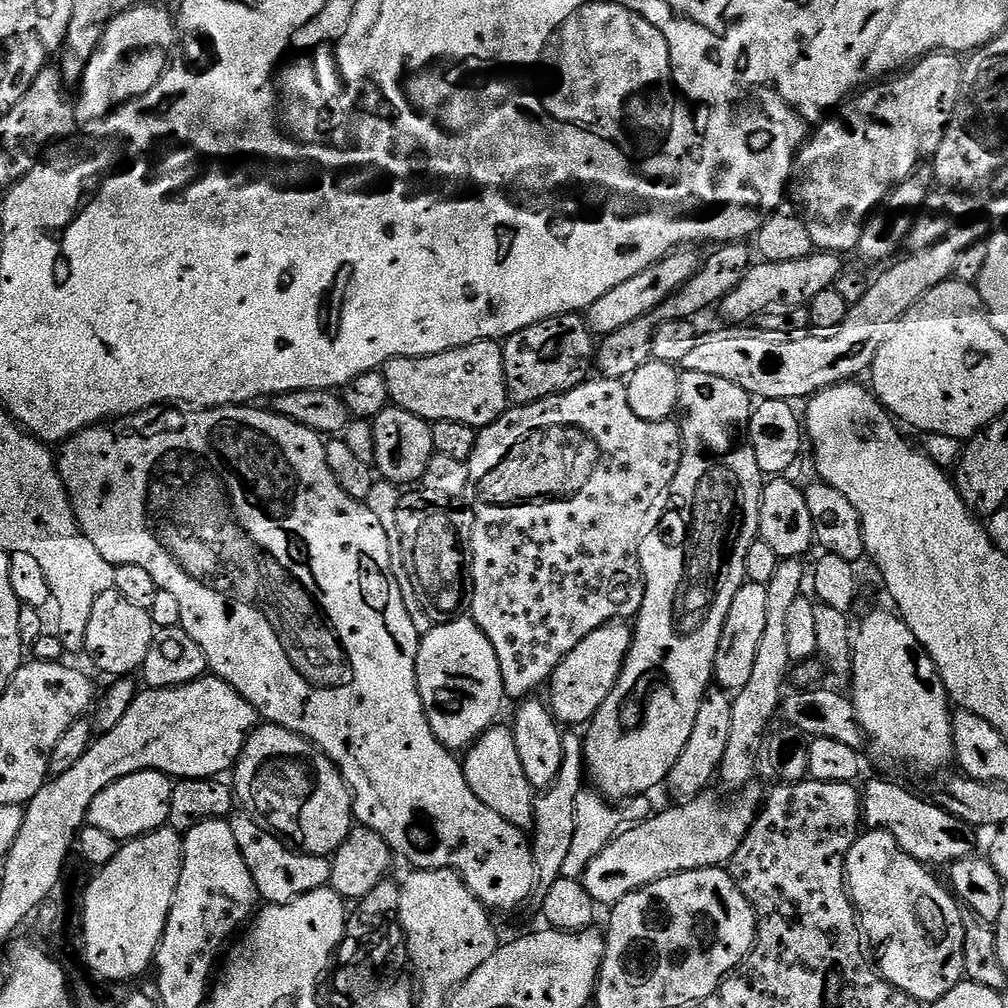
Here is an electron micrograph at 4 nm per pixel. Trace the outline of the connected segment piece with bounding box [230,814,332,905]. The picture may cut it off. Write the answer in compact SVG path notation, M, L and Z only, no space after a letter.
M236 814L230 820L238 850L250 866L250 878L254 878L261 901L273 904L289 904L307 892L325 887L332 879L332 861L326 856L310 856L293 850L275 832L268 832L247 814Z

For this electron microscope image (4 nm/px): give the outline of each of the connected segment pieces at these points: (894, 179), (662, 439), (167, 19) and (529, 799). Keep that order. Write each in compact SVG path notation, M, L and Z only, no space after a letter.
M936 50L919 57L904 71L883 82L873 83L861 96L853 95L835 113L837 116L833 120L825 119L807 137L806 142L800 145L794 161L794 184L800 187L799 203L802 208L804 203L803 211L806 213L813 245L834 250L855 249L860 243L860 229L863 228L865 220L877 211L878 205L890 189L909 177L916 163L927 152L928 155L935 153L942 142L944 130L952 121L958 102L964 73L961 57L951 52Z
M596 376L593 380L584 380L581 384L576 384L573 388L568 388L565 392L556 392L553 396L544 396L541 400L532 400L529 404L520 404L517 408L510 408L502 413L493 424L488 424L479 429L476 434L476 445L470 449L470 455L467 457L468 462L468 487L471 490L470 507L474 515L476 515L476 523L472 525L472 577L474 578L474 594L472 595L472 607L470 609L470 618L479 628L484 631L486 638L490 638L490 642L494 646L494 654L498 654L498 666L502 670L502 682L504 683L504 694L509 701L516 700L520 702L525 699L540 683L543 685L545 681L552 675L552 671L562 662L562 658L566 658L566 654L570 654L570 650L574 650L574 646L578 646L578 642L582 642L582 638L586 638L586 634L594 634L594 630L598 630L619 621L621 618L635 617L639 613L642 606L642 598L644 597L644 575L642 574L642 566L640 565L640 547L642 542L648 535L656 529L658 522L662 518L665 507L668 502L668 491L674 482L674 474L680 465L680 453L682 451L682 433L672 420L648 419L641 416L632 408L628 401L628 386L623 379L615 380L612 376Z
M139 4L117 14L105 28L100 43L96 45L96 53L80 77L78 108L81 113L107 114L128 103L130 98L145 96L160 81L168 67L168 51L178 33L173 13L171 16L166 9L156 4Z
M493 726L487 728L480 737L467 749L463 757L464 777L474 790L474 794L483 804L490 806L494 814L502 814L506 822L516 828L525 830L533 827L536 818L534 789L526 778L526 770L522 770L522 758L518 758L518 746L511 727Z

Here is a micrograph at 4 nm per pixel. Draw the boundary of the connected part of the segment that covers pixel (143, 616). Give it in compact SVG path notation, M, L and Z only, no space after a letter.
M115 590L102 594L94 602L94 611L90 614L90 626L86 626L86 656L89 656L109 678L131 677L143 669L154 625L149 609L134 606L127 598Z

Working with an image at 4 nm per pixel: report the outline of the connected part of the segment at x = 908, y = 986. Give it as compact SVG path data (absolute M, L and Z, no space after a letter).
M883 830L857 836L844 867L848 897L856 907L863 939L876 947L880 975L893 988L921 1002L941 1000L965 979L961 909L949 889L928 872Z

